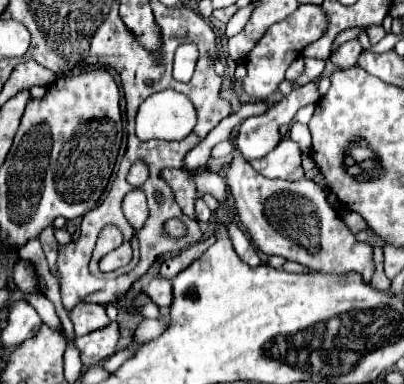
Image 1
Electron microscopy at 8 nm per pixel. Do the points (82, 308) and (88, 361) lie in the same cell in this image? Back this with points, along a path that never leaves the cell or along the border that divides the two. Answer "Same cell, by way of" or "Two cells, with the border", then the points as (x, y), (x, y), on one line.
Two cells, with the border (76, 337), (87, 335), (87, 333), (91, 333), (91, 331), (96, 331), (97, 329), (103, 328), (104, 326), (109, 325), (111, 321)

